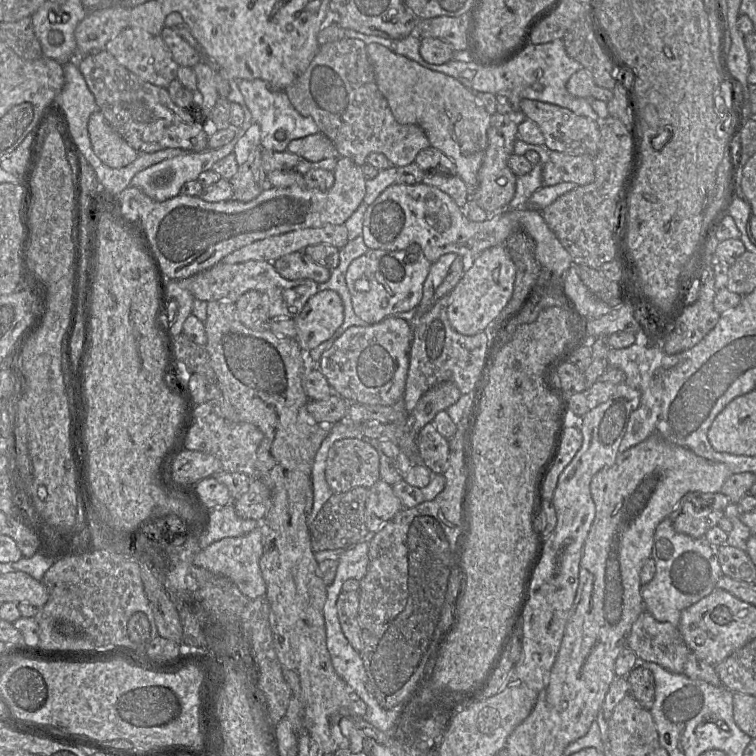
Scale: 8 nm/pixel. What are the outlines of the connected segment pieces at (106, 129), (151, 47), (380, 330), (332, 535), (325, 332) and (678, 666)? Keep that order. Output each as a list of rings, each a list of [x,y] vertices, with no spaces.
[[[101,111],[90,115],[88,133],[94,153],[106,166],[119,169],[137,159],[139,152],[108,124]]]
[[[139,27],[126,28],[106,43],[105,50],[119,64],[153,85],[167,89],[169,84],[177,78],[179,65],[174,61],[172,53],[161,35],[153,35]]]
[[[397,317],[366,326],[351,326],[325,350],[317,365],[333,393],[349,403],[393,406],[403,399],[412,342],[411,324]]]
[[[355,487],[347,492],[333,493],[324,503],[309,527],[313,552],[348,549],[358,544],[369,533],[365,523],[365,503],[368,489]]]
[[[321,290],[311,296],[294,319],[296,340],[306,353],[328,340],[344,321],[344,307],[339,294]]]
[[[643,609],[627,640],[640,660],[654,662],[672,673],[683,673],[690,649],[677,626],[657,621]]]

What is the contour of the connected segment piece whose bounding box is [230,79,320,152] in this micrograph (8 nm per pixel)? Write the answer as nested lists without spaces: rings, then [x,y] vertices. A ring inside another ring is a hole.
[[[230,79],[237,83],[248,109],[251,112],[253,122],[261,128],[260,145],[262,148],[282,152],[286,151],[289,142],[295,139],[304,138],[308,135],[320,133],[318,126],[311,117],[302,116],[292,105],[285,91],[273,90],[262,79]],[[283,130],[286,138],[278,141],[275,133]]]

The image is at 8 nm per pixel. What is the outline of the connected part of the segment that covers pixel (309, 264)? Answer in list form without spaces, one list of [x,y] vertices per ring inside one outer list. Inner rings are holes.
[[[303,250],[278,258],[273,266],[287,280],[311,279],[320,284],[328,281],[331,275],[331,270],[314,262]]]

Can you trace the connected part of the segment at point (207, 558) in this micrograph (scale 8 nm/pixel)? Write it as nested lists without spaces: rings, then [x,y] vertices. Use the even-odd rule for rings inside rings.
[[[260,523],[256,529],[244,536],[228,537],[211,544],[195,557],[194,565],[229,578],[244,596],[256,599],[266,594],[266,584],[259,567],[262,554],[263,525]]]

